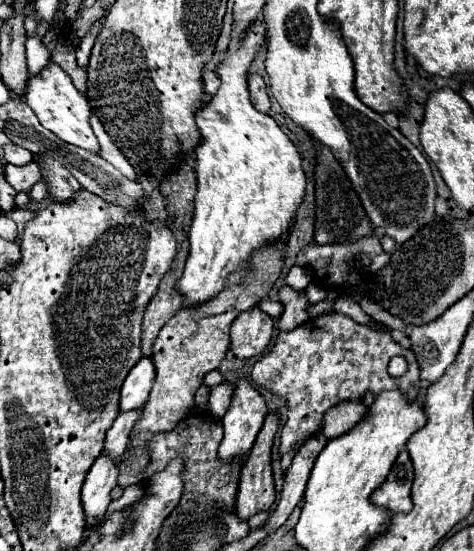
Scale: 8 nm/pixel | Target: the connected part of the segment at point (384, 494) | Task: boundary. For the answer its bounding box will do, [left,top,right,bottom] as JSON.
[371,450,413,512]

